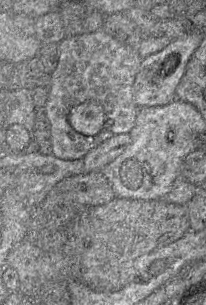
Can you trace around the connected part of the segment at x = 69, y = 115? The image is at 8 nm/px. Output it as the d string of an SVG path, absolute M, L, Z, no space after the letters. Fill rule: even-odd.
M103 29L82 35L66 36L65 39L59 43L59 62L56 69L51 73L52 85L47 102L44 106L44 113L47 115L51 125L52 153L55 157L63 160L83 159L90 150L103 143L105 140L117 134L129 133L133 129L139 109L134 100L133 85L141 62L142 57L137 48L122 43Z

